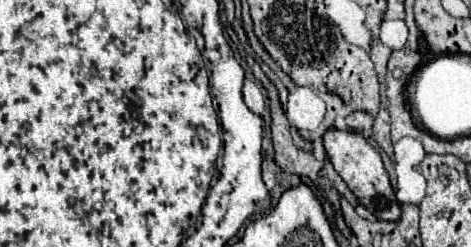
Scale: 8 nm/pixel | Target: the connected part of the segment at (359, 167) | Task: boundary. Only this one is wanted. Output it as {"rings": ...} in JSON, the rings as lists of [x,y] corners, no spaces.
{"rings":[[[329,128],[323,134],[323,148],[327,158],[331,160],[337,174],[343,178],[343,182],[349,186],[349,190],[357,196],[359,204],[363,204],[375,218],[383,220],[399,220],[399,204],[395,198],[395,192],[389,182],[389,174],[383,166],[383,160],[379,152],[361,136],[357,130],[337,130]]]}

